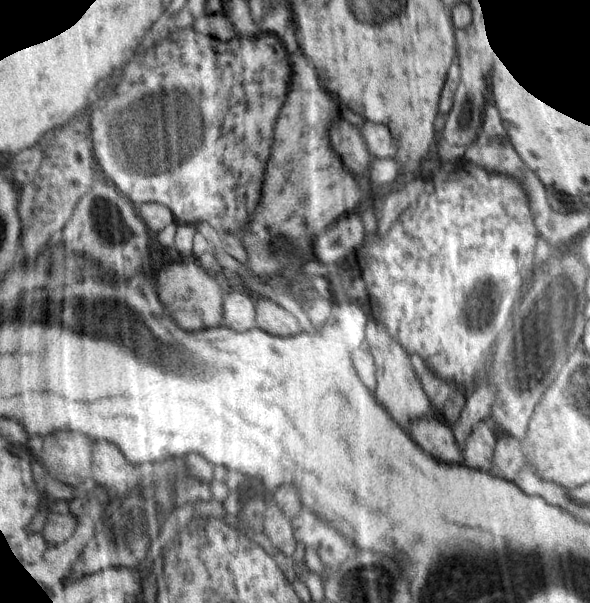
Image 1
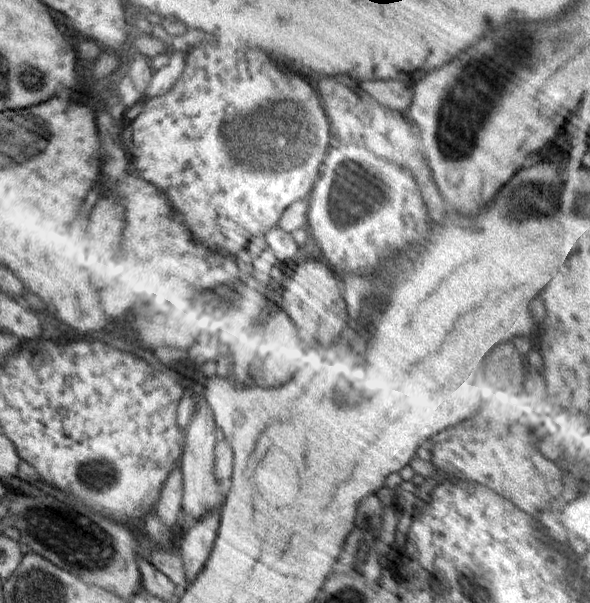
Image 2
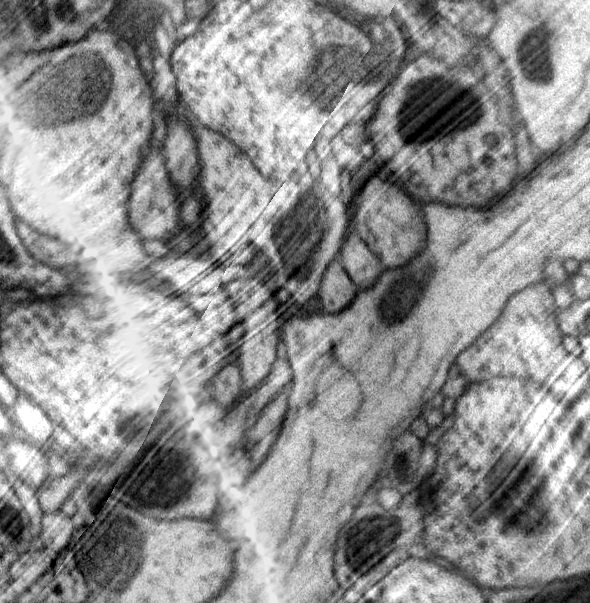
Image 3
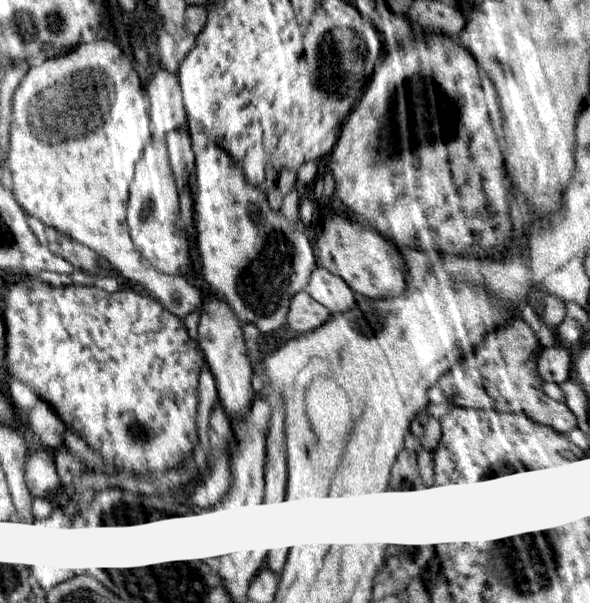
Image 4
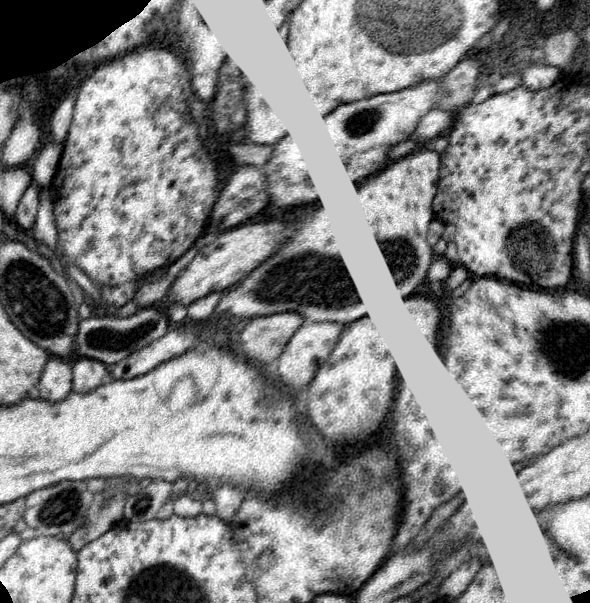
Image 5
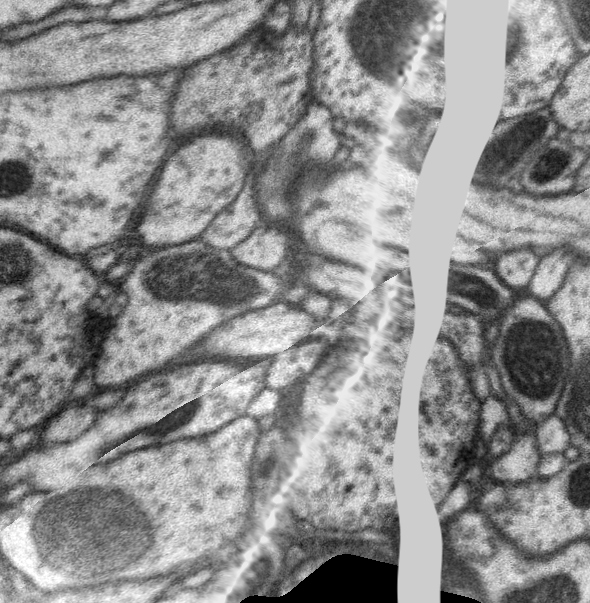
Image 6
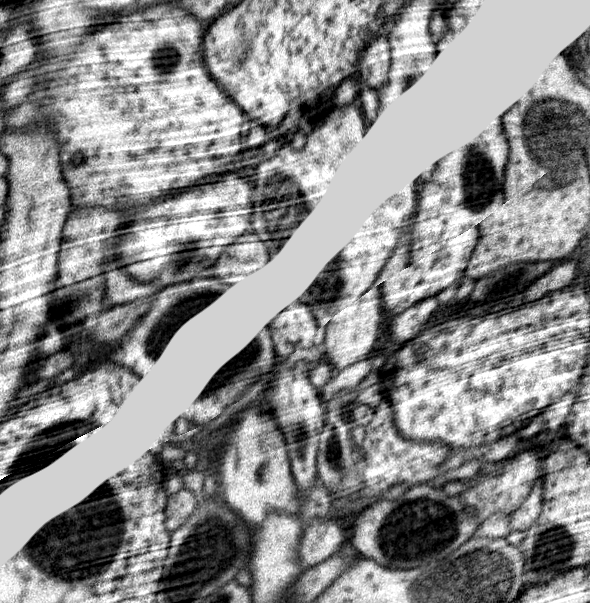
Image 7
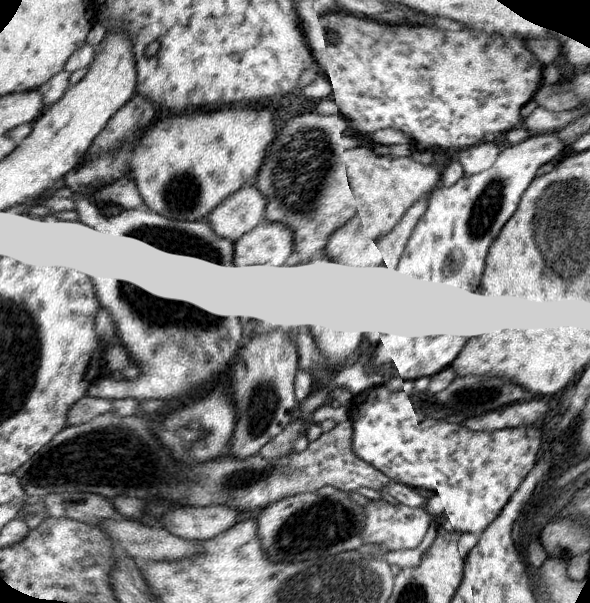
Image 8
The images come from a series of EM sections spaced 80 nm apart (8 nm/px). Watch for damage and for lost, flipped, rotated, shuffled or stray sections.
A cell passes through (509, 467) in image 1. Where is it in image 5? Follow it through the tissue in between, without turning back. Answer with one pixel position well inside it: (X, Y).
(55, 384)

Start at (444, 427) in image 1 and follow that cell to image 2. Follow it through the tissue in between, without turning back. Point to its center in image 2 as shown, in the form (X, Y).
(196, 544)

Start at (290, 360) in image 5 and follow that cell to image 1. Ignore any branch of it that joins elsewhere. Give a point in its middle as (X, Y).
(239, 307)

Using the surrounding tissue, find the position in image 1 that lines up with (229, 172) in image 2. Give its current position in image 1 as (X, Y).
(199, 144)

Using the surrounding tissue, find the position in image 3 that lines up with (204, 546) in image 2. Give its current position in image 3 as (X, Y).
(265, 443)

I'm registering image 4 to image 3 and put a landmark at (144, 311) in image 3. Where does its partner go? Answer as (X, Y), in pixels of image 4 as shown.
(155, 321)

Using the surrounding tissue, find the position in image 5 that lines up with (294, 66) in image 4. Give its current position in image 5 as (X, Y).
(506, 201)

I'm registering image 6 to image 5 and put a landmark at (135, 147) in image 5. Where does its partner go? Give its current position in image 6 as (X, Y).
(362, 437)

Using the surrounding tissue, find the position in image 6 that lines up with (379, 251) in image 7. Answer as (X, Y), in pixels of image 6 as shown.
(177, 335)

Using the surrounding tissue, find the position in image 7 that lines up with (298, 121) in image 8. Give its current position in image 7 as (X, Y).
(259, 169)

